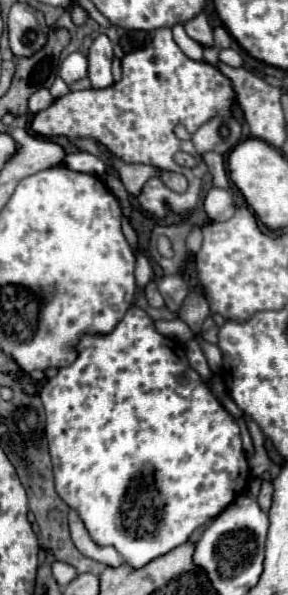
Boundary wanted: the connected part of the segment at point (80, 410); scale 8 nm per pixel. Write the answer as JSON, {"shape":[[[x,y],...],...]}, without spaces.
{"shape":[[[130,307],[124,315],[124,319],[116,325],[116,329],[108,335],[84,335],[78,343],[78,359],[60,369],[58,375],[42,385],[40,399],[46,409],[46,437],[48,437],[48,449],[54,465],[54,479],[56,479],[56,491],[58,495],[78,511],[82,517],[90,537],[94,539],[96,545],[106,547],[112,545],[124,559],[134,569],[140,569],[148,565],[152,559],[166,555],[174,547],[182,545],[184,541],[190,539],[190,535],[204,525],[208,519],[220,515],[246,487],[246,481],[250,477],[248,473],[248,463],[244,457],[242,449],[242,439],[240,439],[240,427],[234,421],[234,417],[220,405],[220,401],[212,395],[212,391],[206,387],[202,377],[190,367],[186,359],[184,345],[178,341],[164,337],[156,331],[154,321],[140,309],[140,307]]]}

